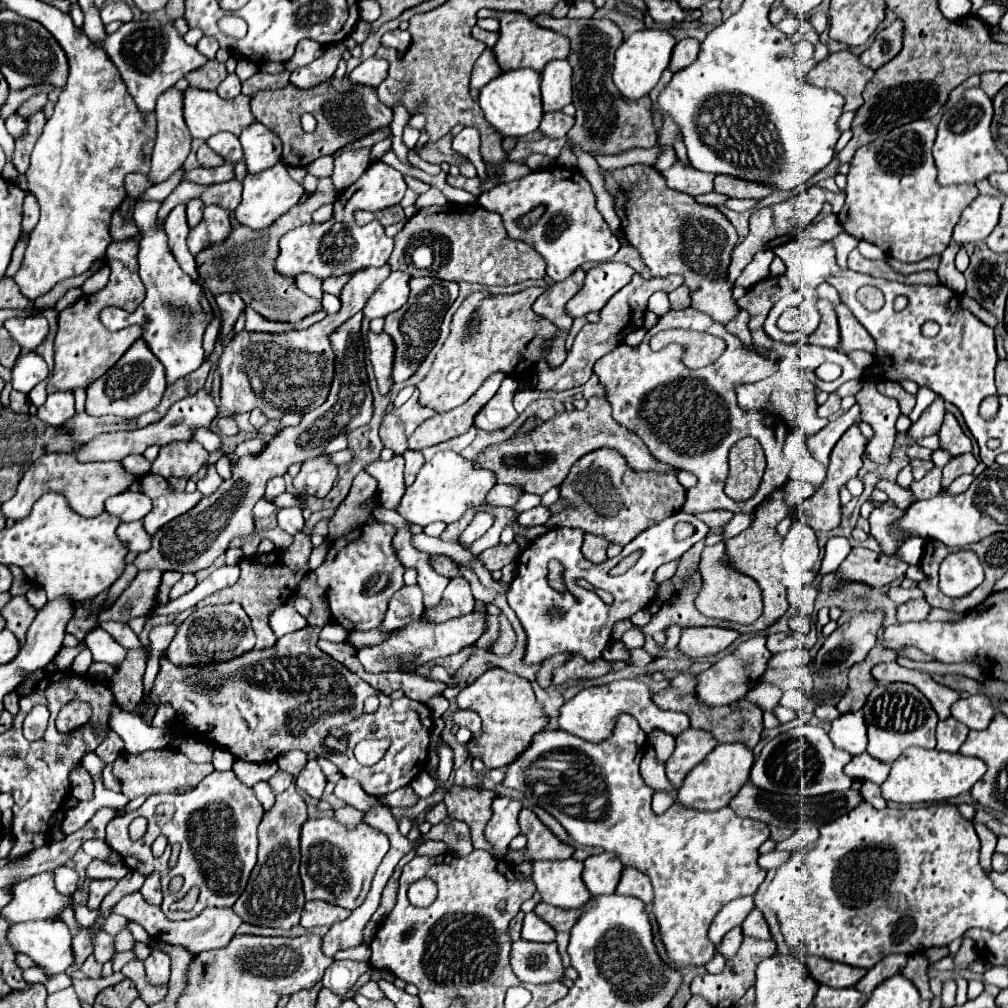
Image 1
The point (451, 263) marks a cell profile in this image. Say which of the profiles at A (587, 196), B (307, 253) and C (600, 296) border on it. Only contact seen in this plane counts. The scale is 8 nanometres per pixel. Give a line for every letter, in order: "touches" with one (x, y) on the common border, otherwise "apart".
A: touches (513, 238)
B: touches (392, 250)
C: apart

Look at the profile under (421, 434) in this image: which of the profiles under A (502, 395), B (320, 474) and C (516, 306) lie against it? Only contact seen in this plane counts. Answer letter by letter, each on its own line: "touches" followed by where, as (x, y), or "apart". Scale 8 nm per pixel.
A: touches (489, 400)
B: apart
C: touches (474, 393)

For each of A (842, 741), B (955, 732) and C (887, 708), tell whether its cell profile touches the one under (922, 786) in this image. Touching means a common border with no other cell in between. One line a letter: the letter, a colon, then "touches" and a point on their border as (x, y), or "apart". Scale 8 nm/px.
A: apart
B: touches (946, 751)
C: touches (911, 746)

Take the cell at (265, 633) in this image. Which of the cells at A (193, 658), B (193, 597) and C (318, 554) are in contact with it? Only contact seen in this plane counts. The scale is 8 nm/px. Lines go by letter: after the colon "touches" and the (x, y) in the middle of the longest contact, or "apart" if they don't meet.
A: touches (244, 612)
B: touches (226, 587)
C: touches (308, 559)

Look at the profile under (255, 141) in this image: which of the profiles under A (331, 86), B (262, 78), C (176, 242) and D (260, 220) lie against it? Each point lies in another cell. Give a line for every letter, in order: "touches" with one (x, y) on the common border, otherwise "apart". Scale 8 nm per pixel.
A: touches (276, 134)
B: apart
C: apart
D: touches (265, 168)

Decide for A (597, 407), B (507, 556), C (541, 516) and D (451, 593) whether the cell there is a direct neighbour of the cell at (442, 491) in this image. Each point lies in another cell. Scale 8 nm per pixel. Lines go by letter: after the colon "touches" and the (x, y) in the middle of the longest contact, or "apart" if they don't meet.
A: touches (485, 469)
B: touches (488, 548)
C: touches (527, 527)
D: apart

